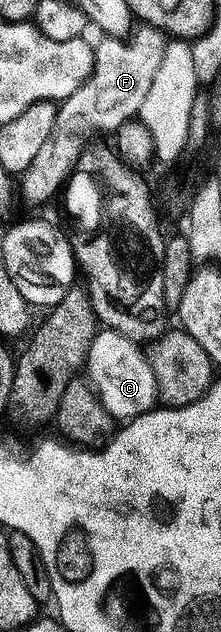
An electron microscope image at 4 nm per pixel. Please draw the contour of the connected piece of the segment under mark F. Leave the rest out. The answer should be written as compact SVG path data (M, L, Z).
M143 26L140 29L130 37L131 42L108 36L100 44L98 42L92 77L73 96L60 103L53 133L49 134L48 141L33 160L33 165L22 173L19 182L22 203L23 200L31 206L47 203L66 187L70 176L78 168L85 150L85 140L99 132L118 133L124 125L140 115L169 43L162 29L152 26Z

